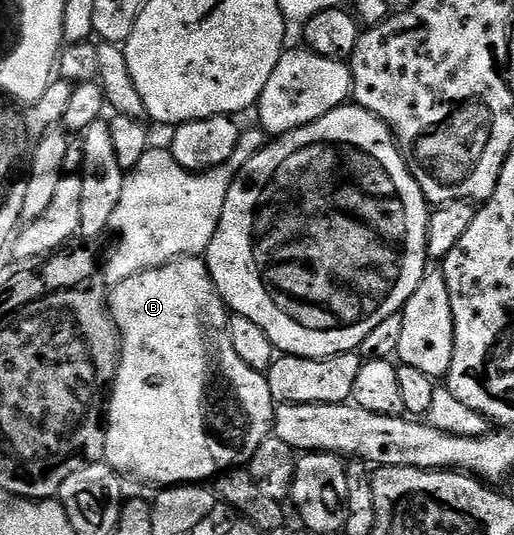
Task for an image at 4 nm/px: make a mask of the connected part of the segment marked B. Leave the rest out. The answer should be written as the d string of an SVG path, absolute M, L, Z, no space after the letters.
M182 256L168 264L160 265L145 272L136 272L130 278L119 281L112 293L106 296L108 310L112 321L120 331L120 365L116 371L116 379L110 385L112 401L106 404L106 427L104 429L104 460L121 477L133 476L136 480L145 480L148 484L158 486L195 485L197 482L211 481L222 472L233 468L244 468L251 465L252 455L262 446L272 432L274 401L270 394L267 375L242 362L234 350L234 342L230 342L228 318L230 309L220 297L214 286L207 263L200 256Z

